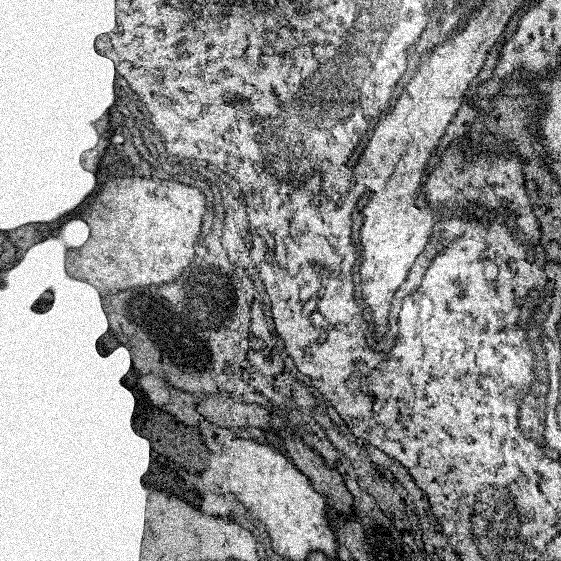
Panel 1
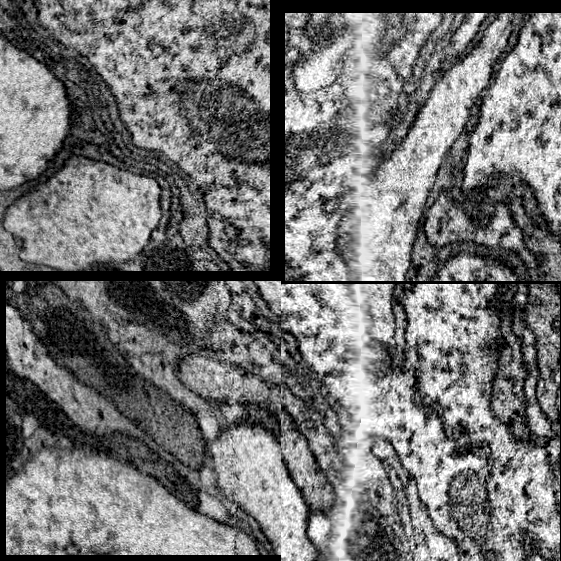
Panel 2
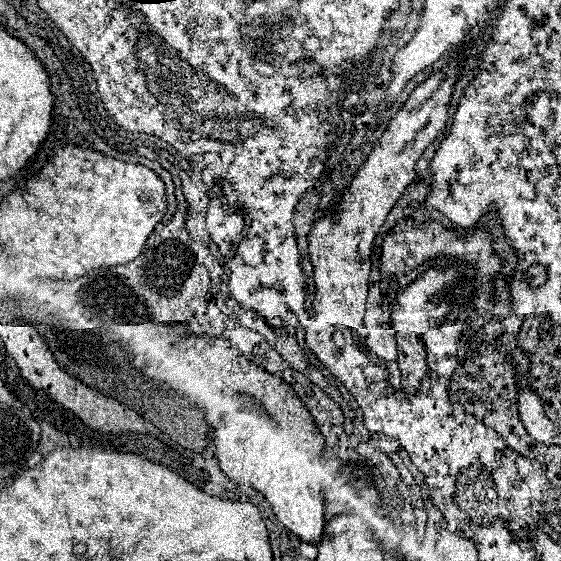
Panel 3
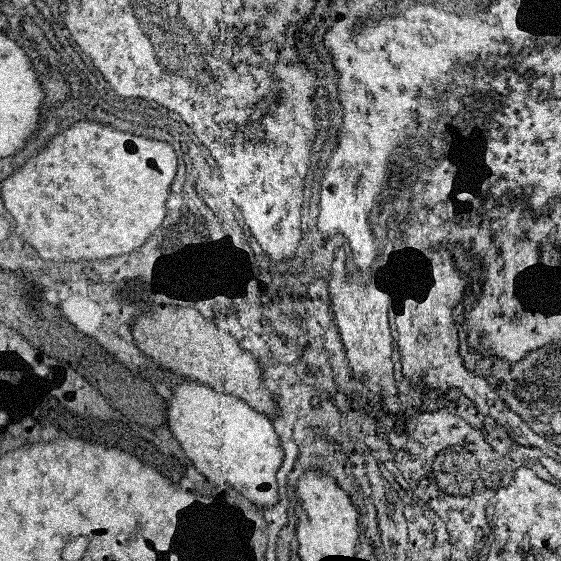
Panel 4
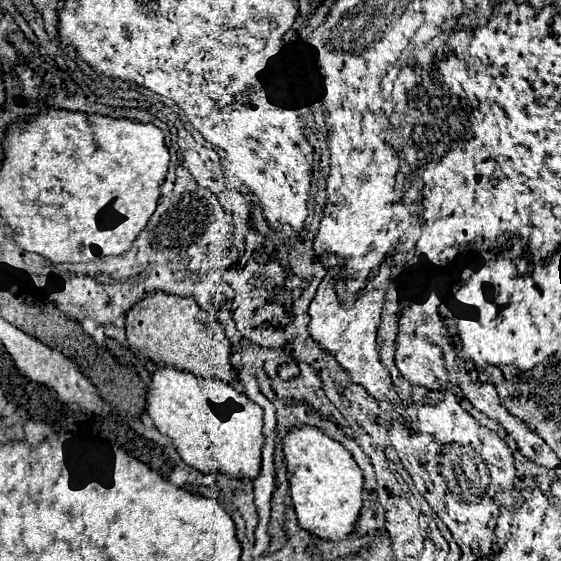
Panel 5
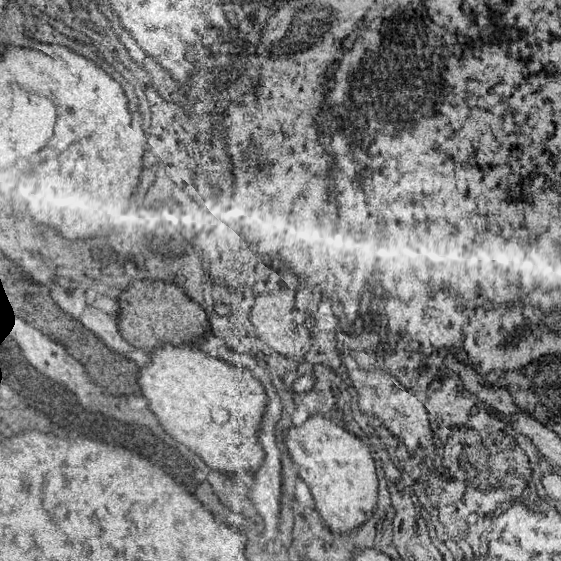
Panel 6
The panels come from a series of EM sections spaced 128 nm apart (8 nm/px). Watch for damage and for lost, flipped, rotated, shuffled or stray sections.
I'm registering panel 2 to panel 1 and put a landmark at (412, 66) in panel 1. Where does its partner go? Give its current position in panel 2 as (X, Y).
(430, 75)

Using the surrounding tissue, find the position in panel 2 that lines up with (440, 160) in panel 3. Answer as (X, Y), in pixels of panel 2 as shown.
(458, 164)

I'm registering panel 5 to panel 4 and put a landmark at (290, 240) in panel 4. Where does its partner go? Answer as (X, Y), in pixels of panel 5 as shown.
(295, 241)

